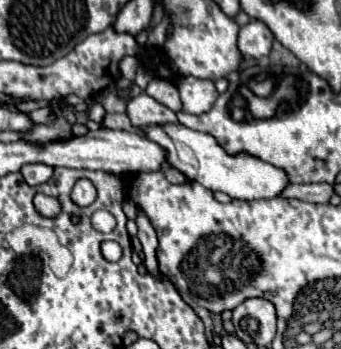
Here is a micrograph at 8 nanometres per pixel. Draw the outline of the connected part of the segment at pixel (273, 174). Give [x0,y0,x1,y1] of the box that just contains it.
[146,125,290,199]

